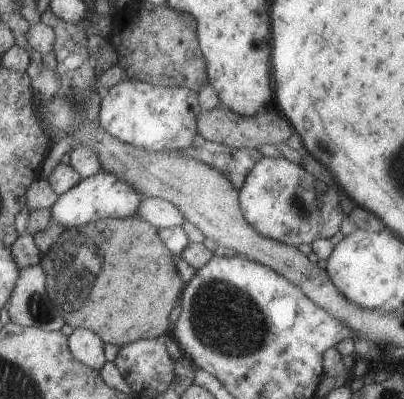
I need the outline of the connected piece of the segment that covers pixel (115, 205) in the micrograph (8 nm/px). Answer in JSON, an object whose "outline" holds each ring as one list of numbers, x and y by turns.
{"outline":[[100,170,88,179,81,179,74,187,58,196,51,207,53,219,66,228,83,226,103,219,122,219,137,213,140,202,144,199,131,185,118,179,117,175]]}

